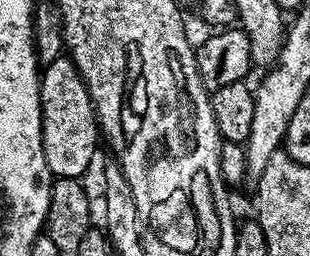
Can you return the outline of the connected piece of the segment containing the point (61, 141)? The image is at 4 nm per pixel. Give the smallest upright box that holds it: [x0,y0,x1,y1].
[38,56,100,179]

